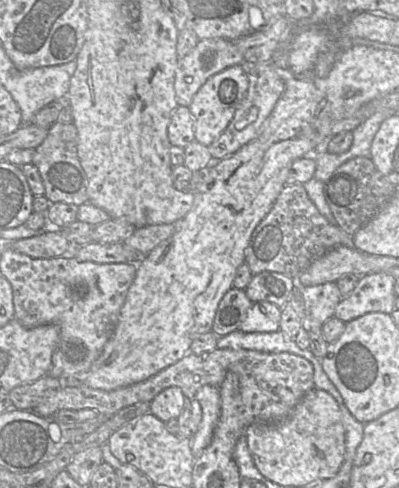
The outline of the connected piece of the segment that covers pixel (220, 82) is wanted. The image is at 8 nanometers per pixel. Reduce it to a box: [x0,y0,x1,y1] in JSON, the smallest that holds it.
[188,66,249,147]

